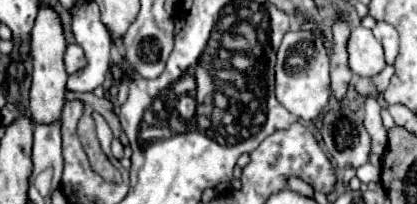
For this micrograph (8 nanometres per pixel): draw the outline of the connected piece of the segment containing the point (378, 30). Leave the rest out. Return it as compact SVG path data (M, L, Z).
M377 22L377 26L373 28L373 34L375 34L375 38L385 48L385 62L387 64L393 64L393 60L397 56L397 48L399 48L397 30L391 24L387 24L387 22Z

